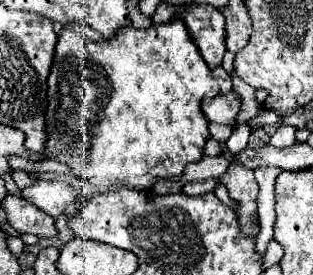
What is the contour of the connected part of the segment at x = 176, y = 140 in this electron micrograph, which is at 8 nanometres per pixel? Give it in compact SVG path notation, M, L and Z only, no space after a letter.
M173 20L173 22L161 24L161 26L153 24L149 28L127 26L127 28L117 30L111 38L101 38L101 34L97 34L93 28L89 28L85 24L75 24L75 26L69 24L69 26L61 28L61 32L59 32L59 40L55 46L55 58L51 64L51 74L47 78L47 86L49 86L47 88L49 106L47 106L45 120L47 120L47 136L49 136L49 140L47 140L49 156L63 162L63 164L69 164L77 178L83 178L93 186L107 186L109 188L113 184L121 184L121 186L139 188L139 190L149 190L149 186L153 184L153 178L157 178L157 176L161 176L161 178L181 176L185 164L197 162L203 158L203 146L209 138L209 130L207 130L207 122L205 122L205 116L201 114L199 104L203 98L213 98L219 94L219 86L213 80L209 66L205 66L205 60L197 52L197 46L195 46L183 20Z

